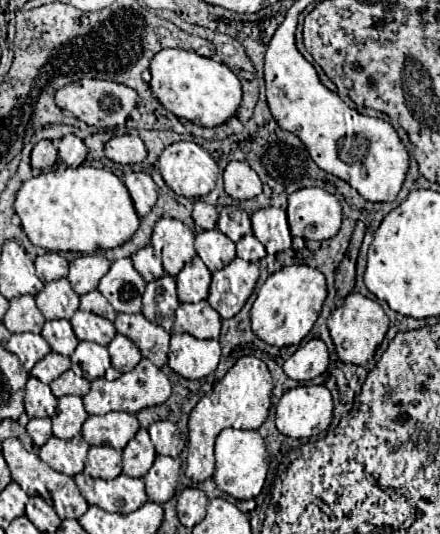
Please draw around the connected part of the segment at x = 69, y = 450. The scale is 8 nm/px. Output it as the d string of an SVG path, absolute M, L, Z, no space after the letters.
M77 435L73 439L59 439L51 437L41 449L39 457L55 471L65 473L65 475L79 475L85 467L89 443Z

